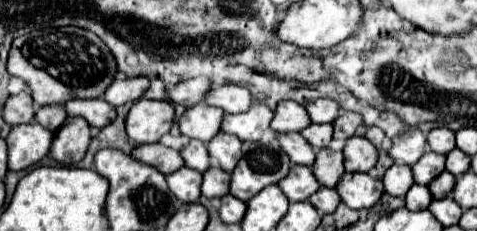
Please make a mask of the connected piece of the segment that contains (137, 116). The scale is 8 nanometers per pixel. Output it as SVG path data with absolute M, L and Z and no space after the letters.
M139 98L125 118L127 134L137 144L159 142L159 138L169 132L173 114L173 106L167 100Z

